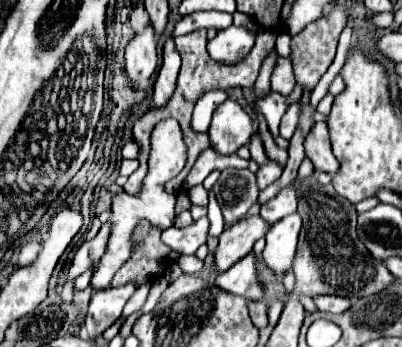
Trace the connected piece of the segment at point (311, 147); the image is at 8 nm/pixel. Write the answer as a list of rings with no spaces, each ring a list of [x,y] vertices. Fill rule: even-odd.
[[[315,123],[311,127],[311,133],[305,139],[305,155],[313,161],[315,171],[325,171],[329,175],[335,175],[339,169],[339,161],[331,153],[331,143],[329,143],[329,131],[327,125]]]

